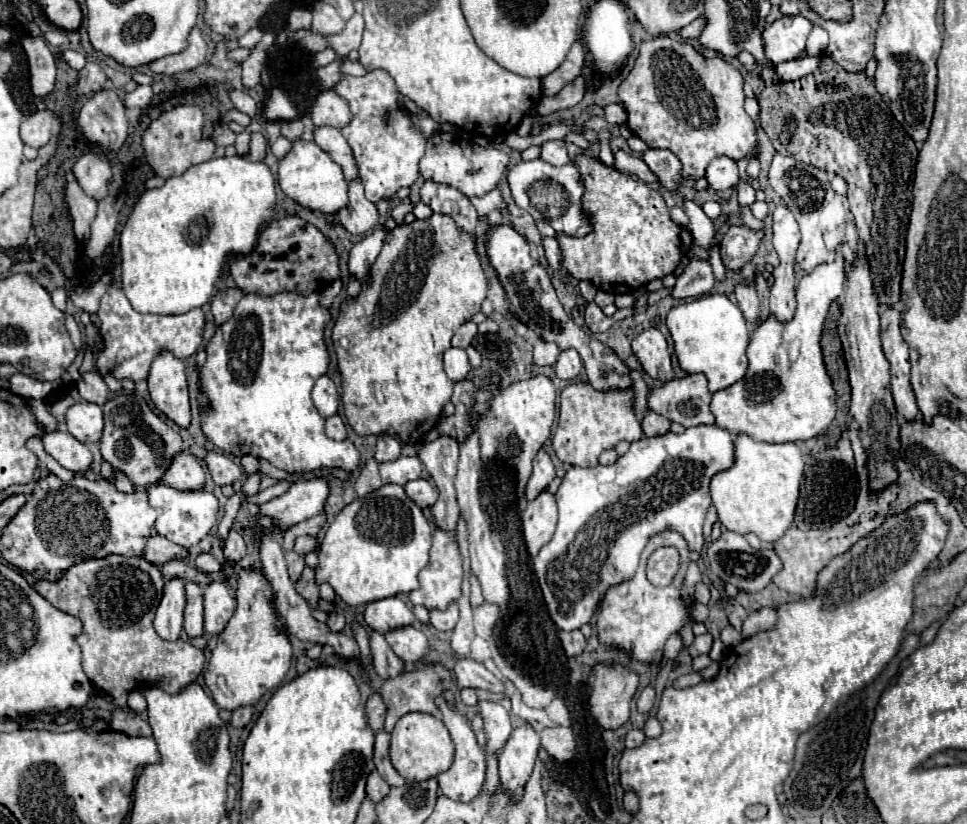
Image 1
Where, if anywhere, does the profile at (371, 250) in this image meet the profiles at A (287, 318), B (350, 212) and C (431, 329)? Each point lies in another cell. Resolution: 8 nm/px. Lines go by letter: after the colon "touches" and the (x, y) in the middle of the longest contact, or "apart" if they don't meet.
A: apart
B: touches (373, 228)
C: touches (375, 258)

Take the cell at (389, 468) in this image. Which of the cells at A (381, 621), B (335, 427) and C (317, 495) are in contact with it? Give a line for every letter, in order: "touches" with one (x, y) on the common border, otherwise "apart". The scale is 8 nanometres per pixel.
A: apart
B: apart
C: apart

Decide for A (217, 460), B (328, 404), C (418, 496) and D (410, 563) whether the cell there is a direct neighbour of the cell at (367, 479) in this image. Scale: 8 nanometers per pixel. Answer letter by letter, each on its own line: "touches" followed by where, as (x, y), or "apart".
A: apart
B: apart
C: apart
D: touches (371, 491)

